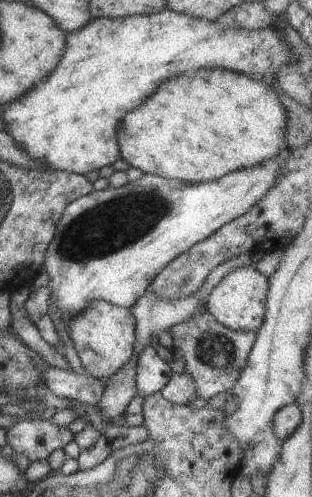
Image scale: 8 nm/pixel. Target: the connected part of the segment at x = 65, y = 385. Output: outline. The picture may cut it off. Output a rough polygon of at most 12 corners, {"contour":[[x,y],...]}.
{"contour":[[46,367],[45,386],[59,397],[100,402],[94,376]]}

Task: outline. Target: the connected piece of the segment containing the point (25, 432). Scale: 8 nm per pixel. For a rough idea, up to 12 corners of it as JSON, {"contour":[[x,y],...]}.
{"contour":[[21,419],[7,443],[31,462],[74,438],[50,420]]}

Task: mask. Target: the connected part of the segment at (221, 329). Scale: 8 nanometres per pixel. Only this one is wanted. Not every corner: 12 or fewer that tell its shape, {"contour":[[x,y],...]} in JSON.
{"contour":[[210,313],[171,327],[197,398],[238,380],[256,340]]}

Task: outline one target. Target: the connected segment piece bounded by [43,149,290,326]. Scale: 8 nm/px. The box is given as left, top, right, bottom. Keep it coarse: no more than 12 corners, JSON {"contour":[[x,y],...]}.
{"contour":[[287,149],[216,180],[144,173],[66,206],[46,251],[66,323],[128,307],[247,213]]}

